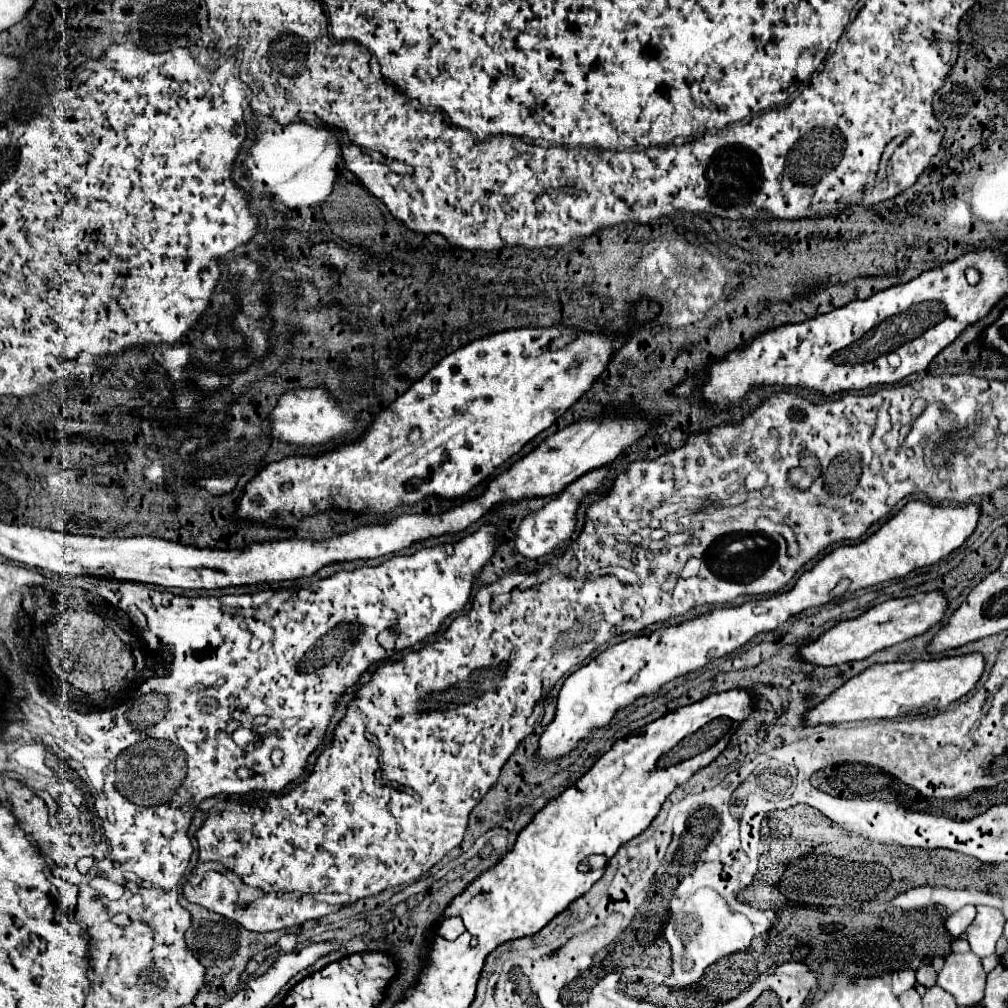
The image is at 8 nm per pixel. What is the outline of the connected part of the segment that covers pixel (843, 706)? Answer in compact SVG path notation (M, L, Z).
M980 652L964 656L936 658L936 660L912 660L874 664L862 674L850 678L844 686L834 690L820 706L806 714L808 724L840 724L852 720L874 720L874 718L896 718L908 714L924 714L930 710L942 710L958 698L966 696L984 672L986 660Z

